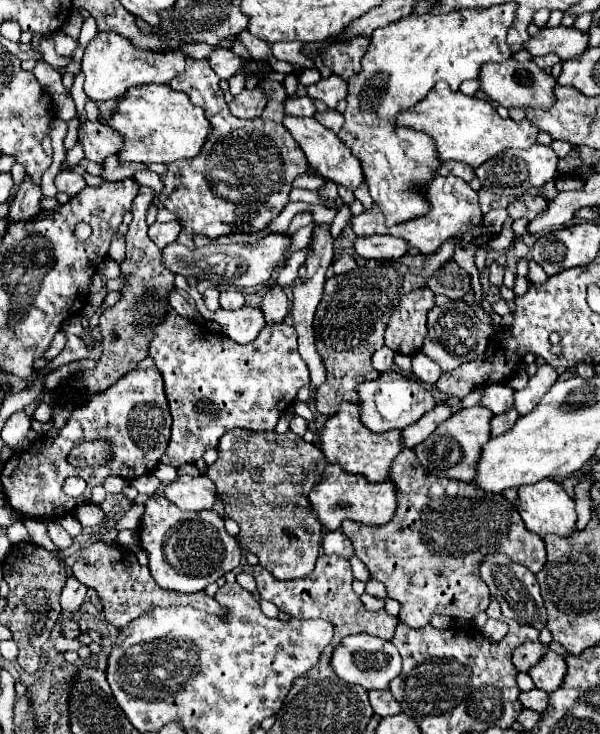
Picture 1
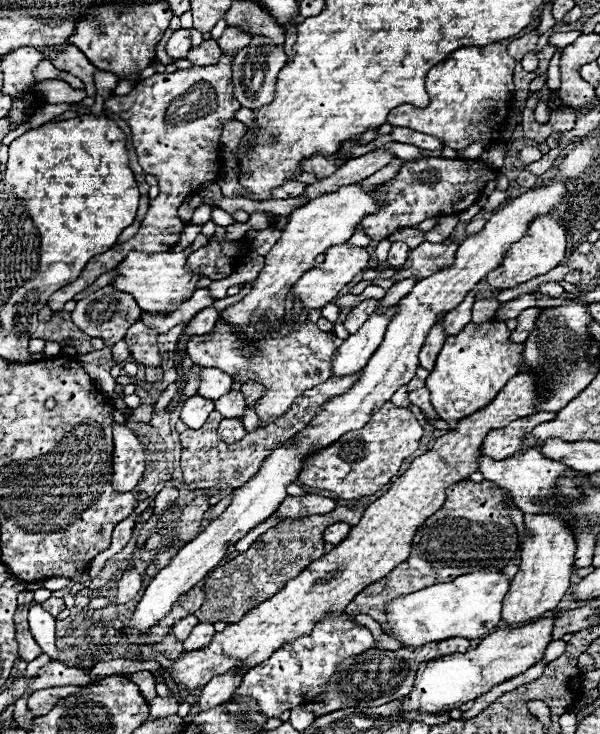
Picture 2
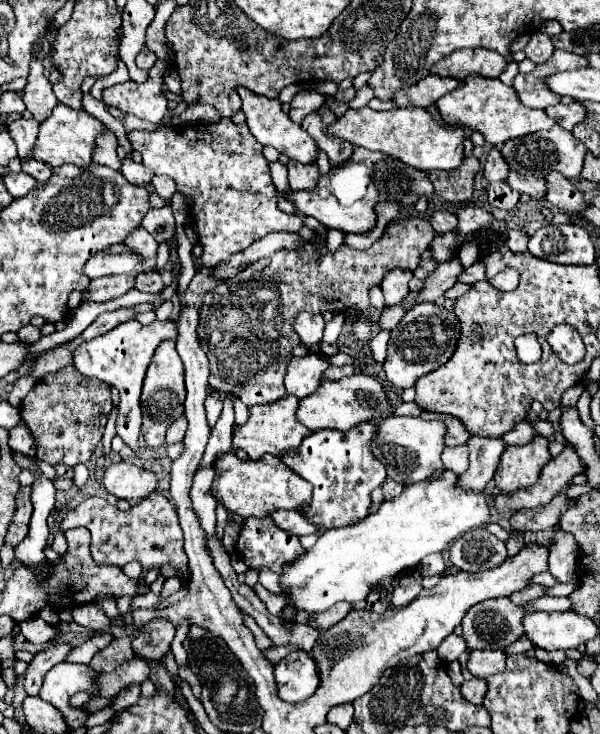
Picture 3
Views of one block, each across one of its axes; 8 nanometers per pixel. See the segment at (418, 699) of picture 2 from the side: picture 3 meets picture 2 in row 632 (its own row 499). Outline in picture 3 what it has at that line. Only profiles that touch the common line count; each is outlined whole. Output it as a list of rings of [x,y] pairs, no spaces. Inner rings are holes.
[[[566,446],[544,466],[536,486],[516,490],[516,494],[492,494],[490,498],[494,500],[494,506],[500,514],[538,508],[548,504],[556,496],[556,492],[572,482],[572,476],[576,474],[582,474],[582,462],[576,450],[572,450],[572,446]]]

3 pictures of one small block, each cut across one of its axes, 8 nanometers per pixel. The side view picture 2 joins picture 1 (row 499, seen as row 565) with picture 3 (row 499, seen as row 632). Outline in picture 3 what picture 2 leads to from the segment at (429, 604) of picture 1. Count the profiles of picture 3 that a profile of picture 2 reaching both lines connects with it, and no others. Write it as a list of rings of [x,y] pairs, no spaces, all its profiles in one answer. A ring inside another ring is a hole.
[[[386,478],[382,490],[384,490],[384,500],[392,500],[392,498],[396,498],[402,492],[402,486],[398,482],[394,482],[392,478]]]

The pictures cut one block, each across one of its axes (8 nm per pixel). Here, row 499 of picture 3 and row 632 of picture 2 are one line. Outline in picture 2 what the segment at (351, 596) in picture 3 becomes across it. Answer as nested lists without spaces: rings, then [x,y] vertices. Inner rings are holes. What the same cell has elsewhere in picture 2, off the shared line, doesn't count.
[[[468,572],[454,578],[452,582],[434,584],[388,602],[388,624],[392,628],[394,638],[400,640],[404,646],[412,648],[456,636],[476,640],[480,636],[490,634],[492,628],[500,622],[500,608],[508,588],[510,580],[502,572]]]

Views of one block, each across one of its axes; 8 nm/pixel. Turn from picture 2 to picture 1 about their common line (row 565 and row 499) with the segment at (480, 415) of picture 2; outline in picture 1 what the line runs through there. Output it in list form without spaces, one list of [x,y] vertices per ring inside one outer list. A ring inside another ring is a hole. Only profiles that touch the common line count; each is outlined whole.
[[[336,464],[326,466],[322,482],[310,492],[308,498],[312,502],[312,508],[318,512],[320,522],[328,530],[338,530],[346,518],[360,524],[384,526],[394,518],[398,506],[398,490],[394,482],[368,482],[368,478],[364,478],[362,474],[344,474],[344,470],[340,470],[340,466]]]

